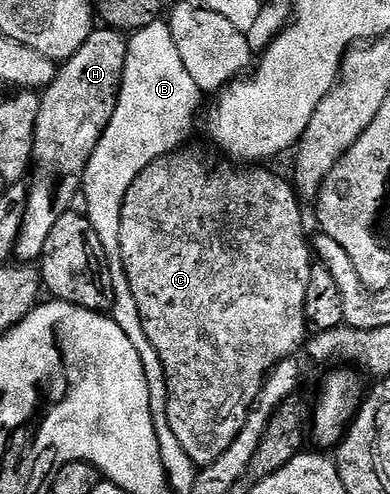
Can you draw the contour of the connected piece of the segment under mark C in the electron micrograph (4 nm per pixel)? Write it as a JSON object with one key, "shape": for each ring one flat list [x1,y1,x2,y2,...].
{"shape":[[189,146,169,152,163,158,151,162,151,166,147,166,147,170,143,170,143,174,131,182,131,190,127,190,127,198,123,198,123,214,119,226,119,246,127,282,131,282,131,294,135,294,135,306,139,308,143,330,147,338,151,338,151,346,155,346,163,362,167,382,167,422,171,422,171,430,179,446,183,446,187,458,191,458,191,462,198,466,215,462,215,458,219,458,219,454,223,454,227,446,239,438,239,430,243,430,243,422,247,422,247,414,257,401,269,371,279,361,290,359,294,355,293,351,301,343,301,347,306,343,305,295,307,278,311,278,315,263,311,255,310,237,305,237,305,220,301,217,303,204,296,187,286,177,285,181,283,177,268,172,265,166,229,167,233,168,213,169,199,153,192,152]]}

